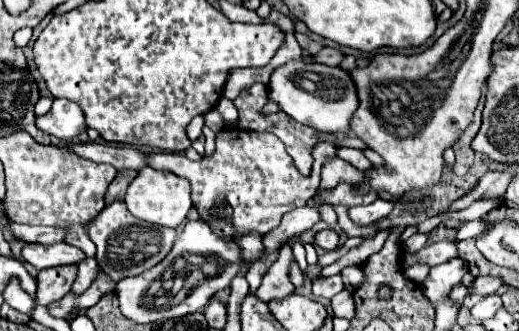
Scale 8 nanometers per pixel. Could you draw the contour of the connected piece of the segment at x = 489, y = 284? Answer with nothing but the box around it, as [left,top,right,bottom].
[473,276,503,296]

